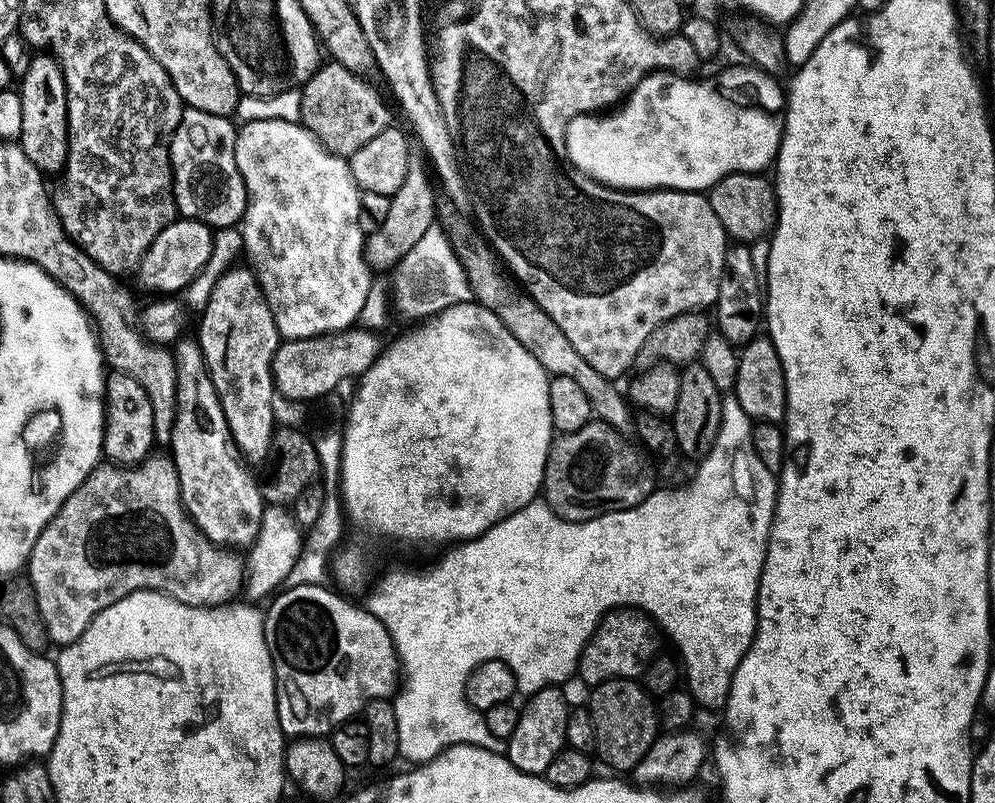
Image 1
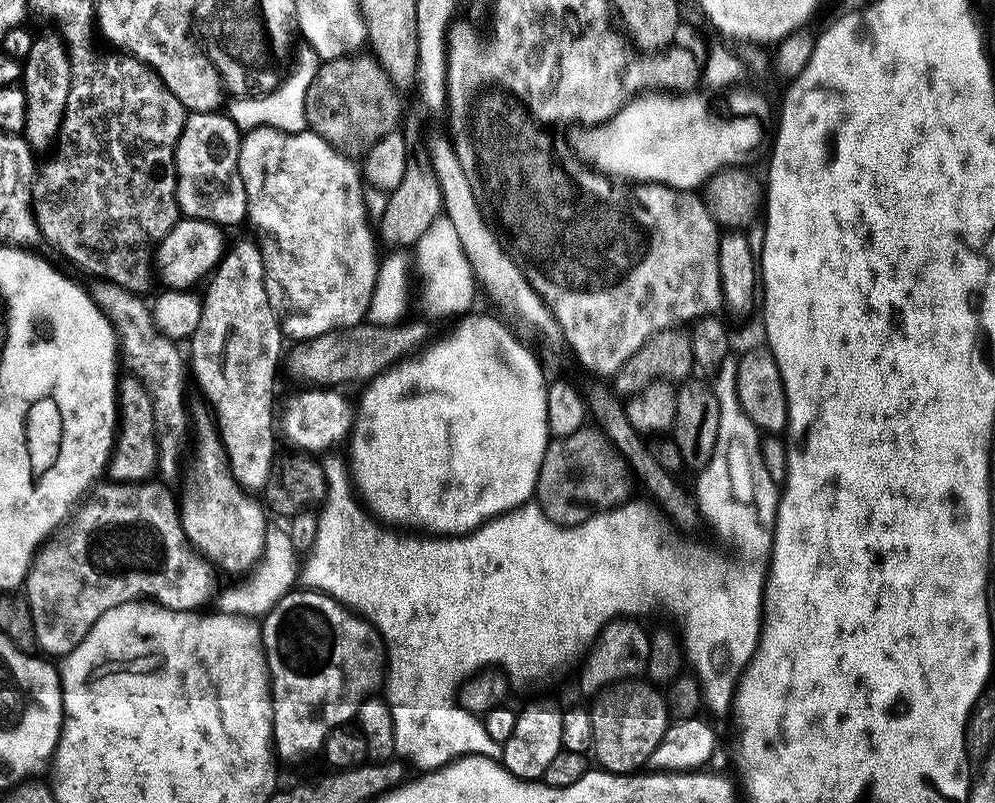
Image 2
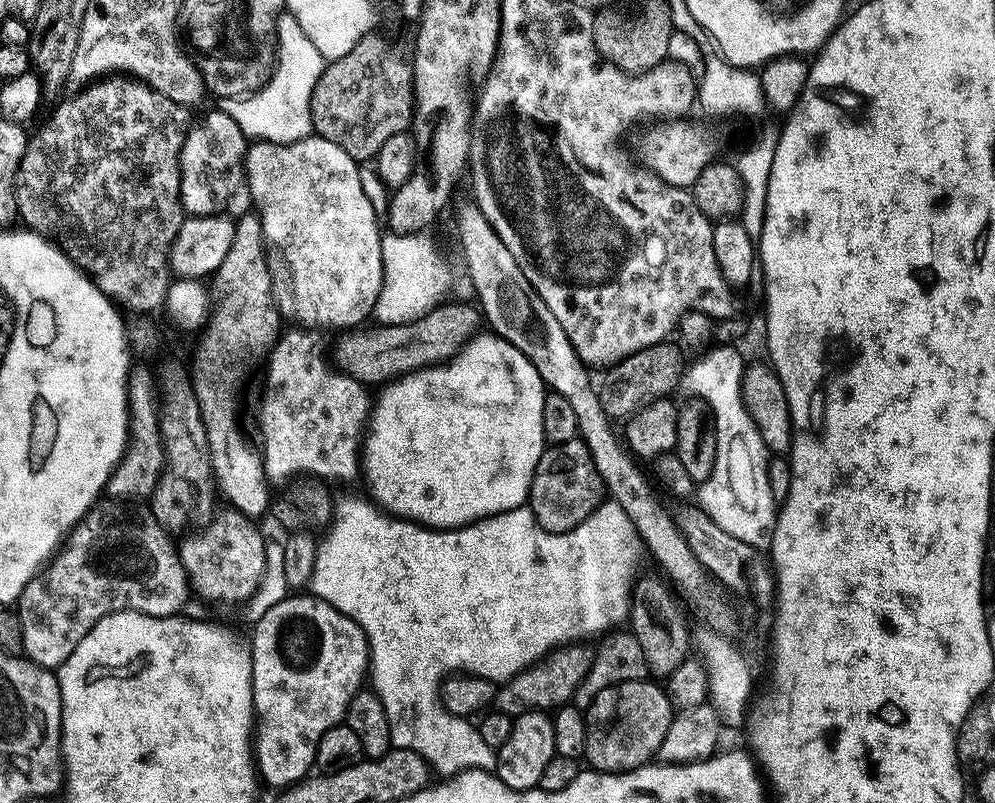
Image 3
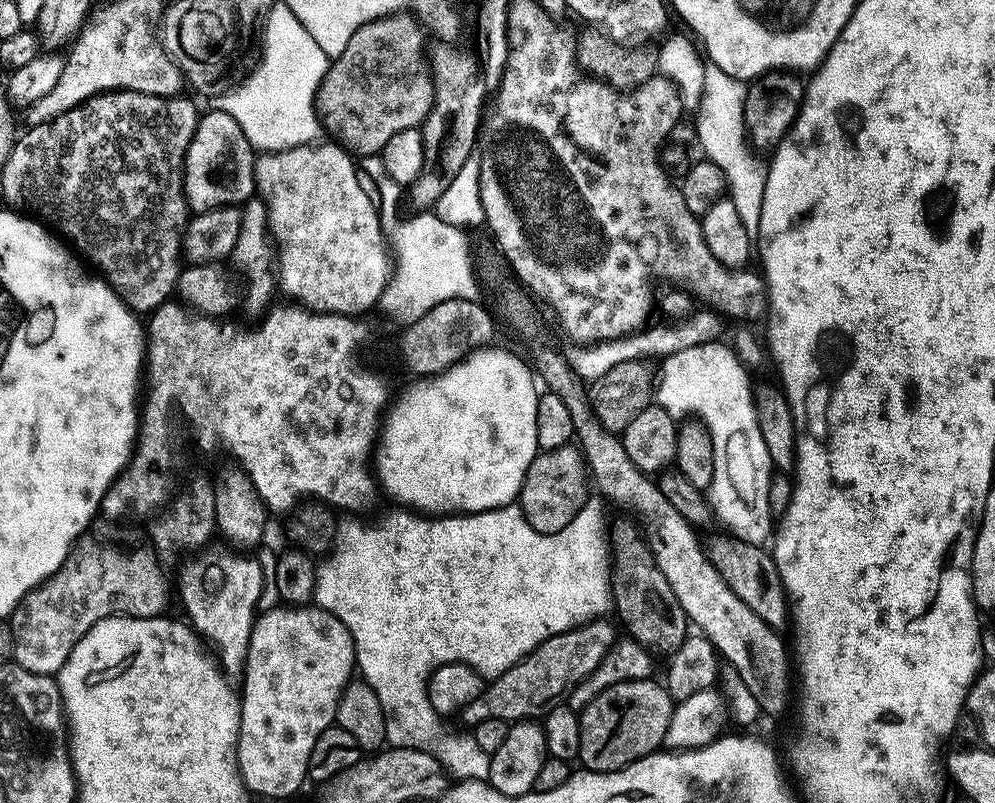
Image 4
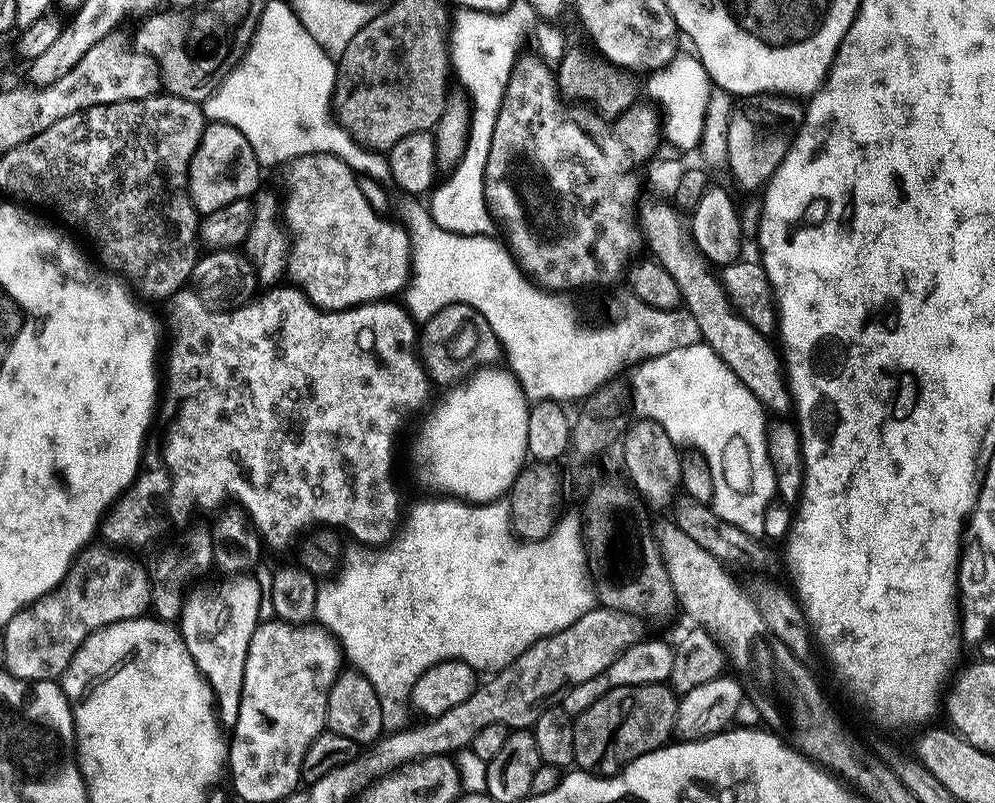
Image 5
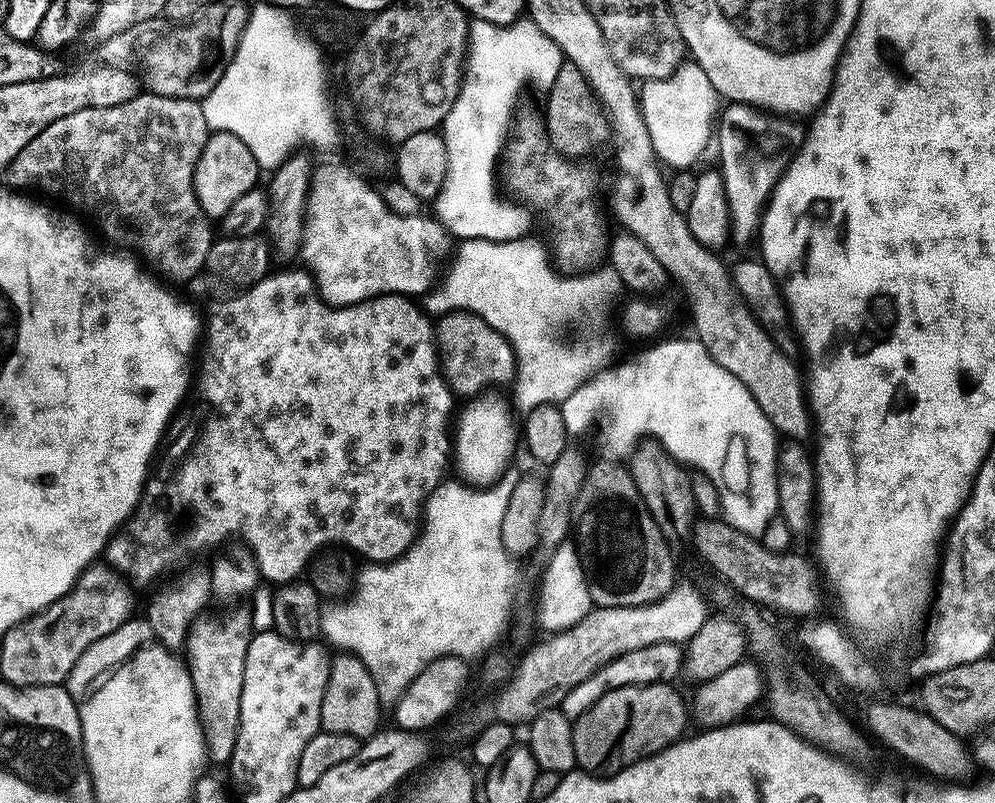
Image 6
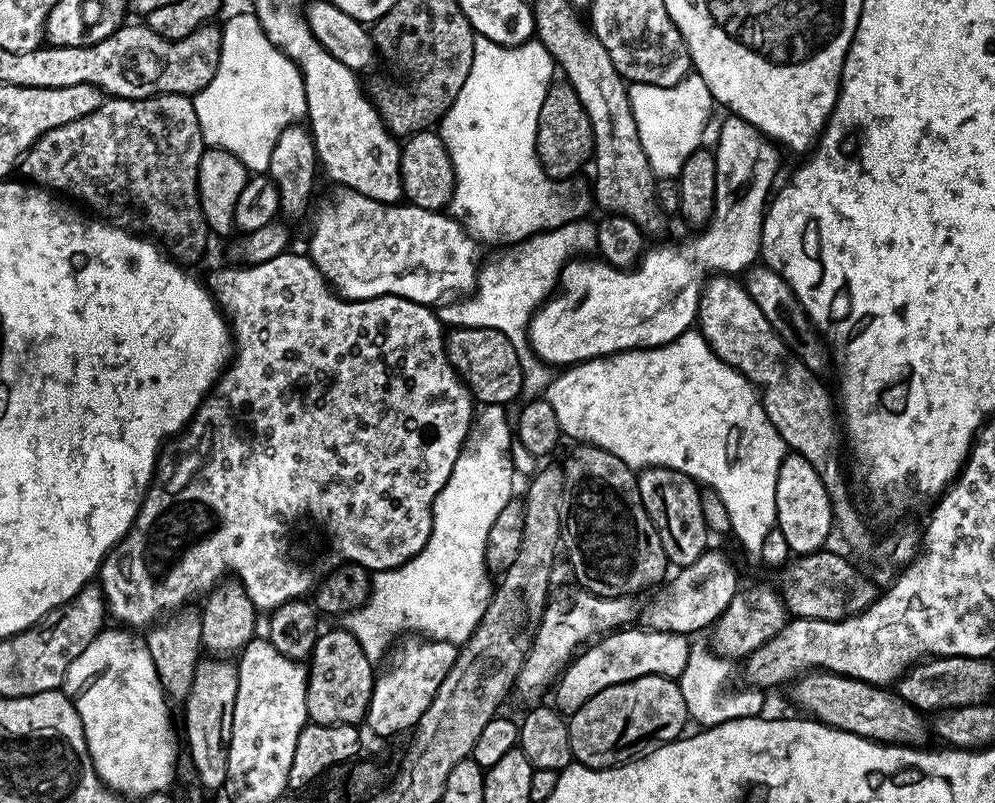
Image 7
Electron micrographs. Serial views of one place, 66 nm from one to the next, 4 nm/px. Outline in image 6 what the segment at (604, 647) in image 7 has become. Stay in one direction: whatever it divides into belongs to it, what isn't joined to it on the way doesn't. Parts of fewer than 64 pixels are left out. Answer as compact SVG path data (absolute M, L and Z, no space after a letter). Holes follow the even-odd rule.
M655 644L654 646L642 646L638 650L630 650L604 662L585 680L578 682L570 690L570 694L566 694L566 698L558 701L558 707L569 718L581 716L586 710L590 710L590 706L594 706L594 702L598 702L598 698L602 698L602 694L615 688L675 681L675 676L682 672L685 664L686 652L679 644Z

